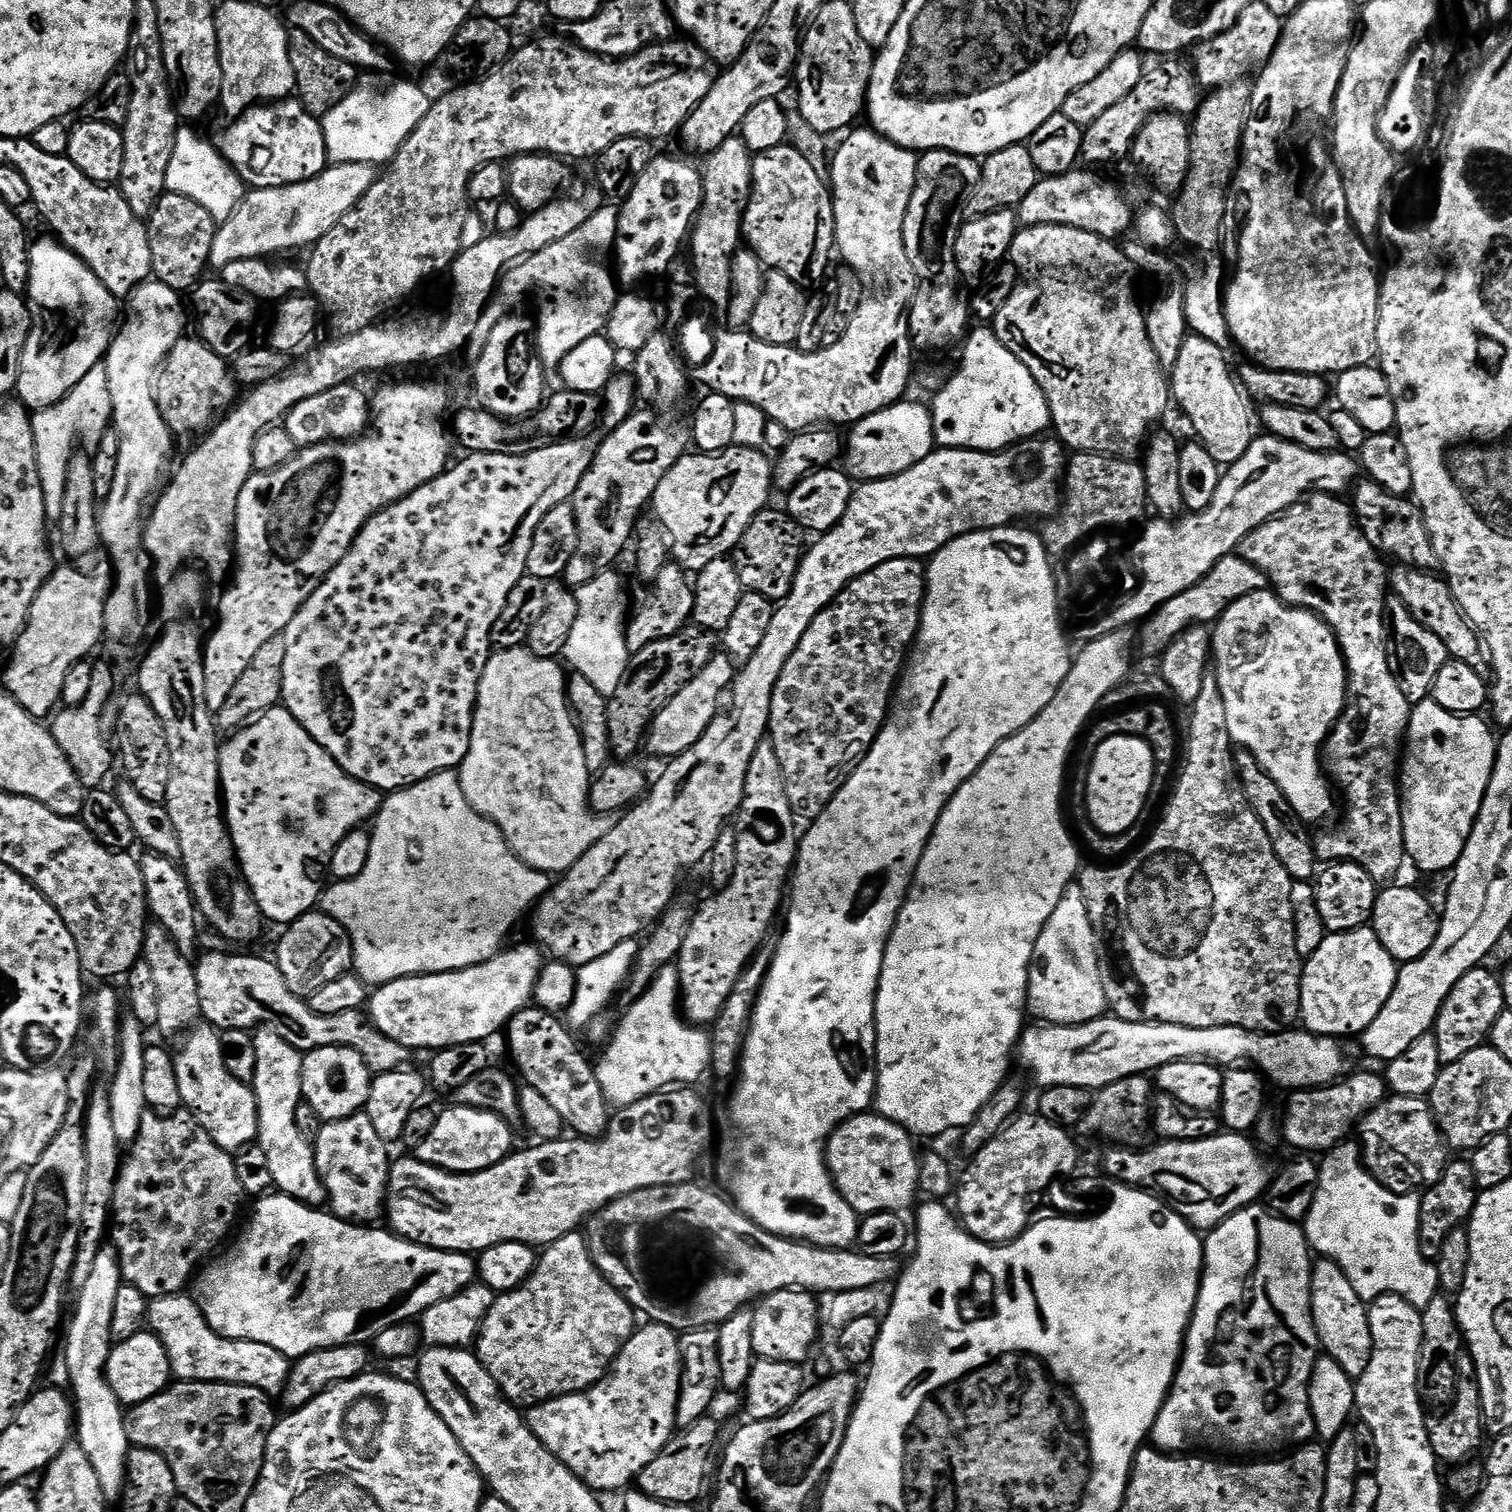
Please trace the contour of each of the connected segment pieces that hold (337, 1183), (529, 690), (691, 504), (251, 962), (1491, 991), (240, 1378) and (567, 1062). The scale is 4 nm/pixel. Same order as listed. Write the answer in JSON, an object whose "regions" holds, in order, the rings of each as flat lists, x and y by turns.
{"regions":[[[367,1111,341,1120,321,1123,320,1133,314,1137,316,1165,328,1191,327,1203,341,1220,376,1222,381,1219,388,1198,389,1145,378,1138]],[[527,646,518,648,501,648,493,651,491,658,486,662,486,670,482,670,482,682,478,686,478,698,476,699,476,713,474,714,474,726,470,734,470,750,466,758,460,764,458,775,460,785,462,786,466,798,470,805,476,809,482,816,495,821,503,833,504,839,507,840,509,848,531,868,536,868,539,872,545,874,563,874,568,872,594,846,601,840,605,834,612,829,614,820,611,815,603,812,596,812,592,808,592,802,588,798,588,791,592,789,592,778,594,773,588,769,586,762,586,750,584,742,580,737,580,726,573,707,568,698,569,677,564,677,564,668,560,665,559,659,550,656,540,656]],[[733,446,725,452,700,452,696,456,686,454,678,463,670,466,666,478,658,482,650,506,674,545,675,559,685,569,699,570,710,566,710,562,718,558,732,554,732,551,735,553,751,520,769,507,768,499,774,493,774,464,762,453,764,452,759,447]],[[208,952,195,961,196,977,198,978,198,1002,200,1015,211,1027,217,1030,252,1030,257,1026,277,1028,300,1053,313,1052,322,1046,346,1046,358,1050,372,1073,389,1072,395,1068,403,1068,409,1063,410,1049,388,1038,378,1030,372,1017,364,1010,345,1010,342,1014,318,1014,308,1004,307,999,294,990,286,982,282,970,276,965,275,959,263,960,260,956,231,956,228,952]],[[1481,966,1462,974,1462,978,1458,978,1458,986,1454,986,1446,1002,1442,1002,1442,1010,1436,1019,1434,1035,1441,1061,1453,1064,1462,1058,1462,1054,1470,1054,1470,1050,1485,1047,1494,1030,1494,1022,1498,1022,1504,1011,1504,995,1497,973,1492,973,1488,966]],[[188,1294,153,1296,148,1302,147,1327,166,1346,172,1374,176,1380,230,1382,254,1386,269,1394,283,1391,290,1367,289,1357,274,1346,249,1340,228,1340,208,1325,195,1299]],[[535,1006,514,1014,506,1029,508,1048,517,1066,524,1071,527,1087,538,1090,562,1114,565,1125,571,1131,573,1128,577,1137,595,1138,608,1128,610,1105,603,1096,593,1061,584,1057,572,1035,573,1029,557,1013]]]}

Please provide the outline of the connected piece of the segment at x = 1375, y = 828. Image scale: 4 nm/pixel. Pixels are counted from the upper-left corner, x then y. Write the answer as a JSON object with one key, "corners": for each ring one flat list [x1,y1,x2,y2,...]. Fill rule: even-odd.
{"corners":[[1323,490,1313,491,1273,520,1268,520,1253,530,1241,542,1238,552,1245,560,1257,564,1267,573,1271,583,1277,584,1277,589,1293,588,1298,595,1305,596,1308,599,1307,605,1317,610,1338,633,1340,651,1343,652,1348,666,1351,700,1333,726,1332,733,1328,735,1326,768,1333,777,1340,776,1341,782,1348,784,1348,817,1341,828,1315,837,1316,858,1320,862,1353,860,1363,865,1377,882,1384,882,1387,881,1384,880,1387,876,1394,875,1406,864,1398,783,1398,753,1406,743,1414,704,1404,692,1404,685,1394,671,1394,660,1390,655,1390,620,1389,617,1388,620,1384,617,1384,603,1388,600,1388,592,1390,596,1389,569,1384,569,1377,545,1358,523,1353,509,1340,500,1343,499,1339,495]]}

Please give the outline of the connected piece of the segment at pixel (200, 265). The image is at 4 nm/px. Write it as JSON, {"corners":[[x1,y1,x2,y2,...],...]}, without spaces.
{"corners":[[165,191,152,208,147,226,152,250,152,276,166,282,166,286,181,294,195,288,207,273,204,271,209,271,208,259,218,227,218,222,212,217,210,210,202,210,198,202,182,194]]}

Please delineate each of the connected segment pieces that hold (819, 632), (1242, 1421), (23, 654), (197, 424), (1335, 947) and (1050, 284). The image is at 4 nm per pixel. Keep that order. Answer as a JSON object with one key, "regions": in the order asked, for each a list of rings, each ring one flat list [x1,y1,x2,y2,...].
{"regions":[[[903,556,894,558,890,562,882,562,882,566,854,578,854,582,850,582,846,586,846,590,842,590,834,598,834,602,830,602,830,606,826,606,826,610,822,610,822,614,818,614,818,618,814,618,814,622,810,622,810,630,806,630,806,634,802,636,802,642,798,642,798,650,794,650,794,654,790,654,790,658,786,660,782,678,778,678,778,682,774,686,774,698,770,702,768,732,774,750,778,750,778,762,782,762,782,774,786,778,786,794,790,797,790,806,796,811,797,817,815,818,822,814,822,810,826,810,826,806,830,806,834,794,838,794,838,790,842,790,842,786,850,778,852,771,859,766,864,755,871,750,872,743,883,730,897,683,902,675,902,669,910,655,916,634,920,630,920,615,924,612,925,599,926,564,923,559]],[[1259,1203,1249,1204,1248,1207,1238,1210,1233,1216,1227,1216,1217,1228,1211,1229,1207,1233,1204,1245,1204,1270,1200,1278,1200,1293,1196,1299,1196,1309,1192,1311,1192,1320,1188,1323,1188,1333,1184,1335,1184,1351,1180,1357,1180,1367,1176,1369,1176,1376,1172,1380,1172,1389,1168,1391,1168,1397,1164,1400,1164,1405,1160,1408,1158,1418,1154,1422,1150,1433,1150,1440,1155,1447,1161,1452,1169,1454,1184,1454,1189,1450,1196,1450,1199,1444,1205,1444,1208,1448,1229,1448,1232,1452,1252,1452,1255,1448,1284,1448,1287,1444,1291,1446,1303,1446,1316,1436,1316,1427,1314,1426,1314,1418,1310,1410,1310,1402,1308,1401,1308,1383,1312,1377,1312,1367,1316,1365,1316,1357,1320,1348,1320,1340,1316,1336,1316,1327,1312,1321,1312,1265,1314,1263,1313,1253,1310,1251,1307,1236,1304,1235,1303,1227,1295,1220,1287,1220,1284,1216,1277,1216,1275,1212,1267,1207,1261,1206]],[[57,567,42,590,38,590,34,606,30,606,28,621,4,672,3,687,31,716,44,718,57,711,66,686,66,674,78,662,89,659,100,639,105,639,104,615,113,577,104,568,83,572,80,568]],[[185,338,176,344,160,369,160,378,156,384,156,401,159,402,162,414,171,425,173,433,207,433,237,399,237,381,229,365,227,368,224,363,225,357,199,338]],[[1374,927,1325,935,1322,946,1302,964,1300,1020,1303,1027,1320,1036,1359,1037,1392,997,1397,975,1398,962,1382,944]],[[1033,224,1021,227,1012,243,1010,260,1016,265,1017,273,1021,277,1029,276,1028,285,1025,286,1024,292,1023,288,1013,292,1007,304,1003,305,999,312,1000,320,1004,323,1005,330,1008,331,1007,339,1026,357,1028,369,1036,375,1041,390,1046,394,1048,405,1052,410,1055,435,1073,453,1103,452,1110,456,1136,458,1141,455,1150,433,1157,427,1155,424,1163,418,1164,411,1168,408,1168,402,1170,404,1170,380,1166,372,1160,369,1163,368,1162,361,1158,358,1158,354,1150,342,1146,312,1143,307,1140,309,1140,300,1136,297,1136,272,1132,269,1131,262,1112,244,1115,243,1111,239,1081,228,1071,228,1068,225]]]}

